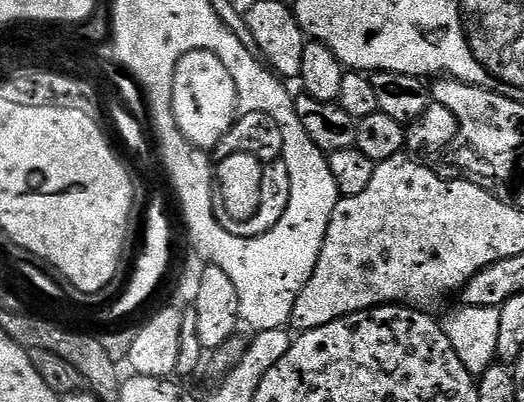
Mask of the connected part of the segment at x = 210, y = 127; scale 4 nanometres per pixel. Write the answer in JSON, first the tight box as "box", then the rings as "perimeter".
{"box":[172,48,238,148],"perimeter":[[[204,48],[186,52],[178,59],[172,82],[172,110],[179,129],[199,148],[219,147],[216,136],[226,126],[232,126],[234,110],[238,110],[238,87],[224,62]]]}

